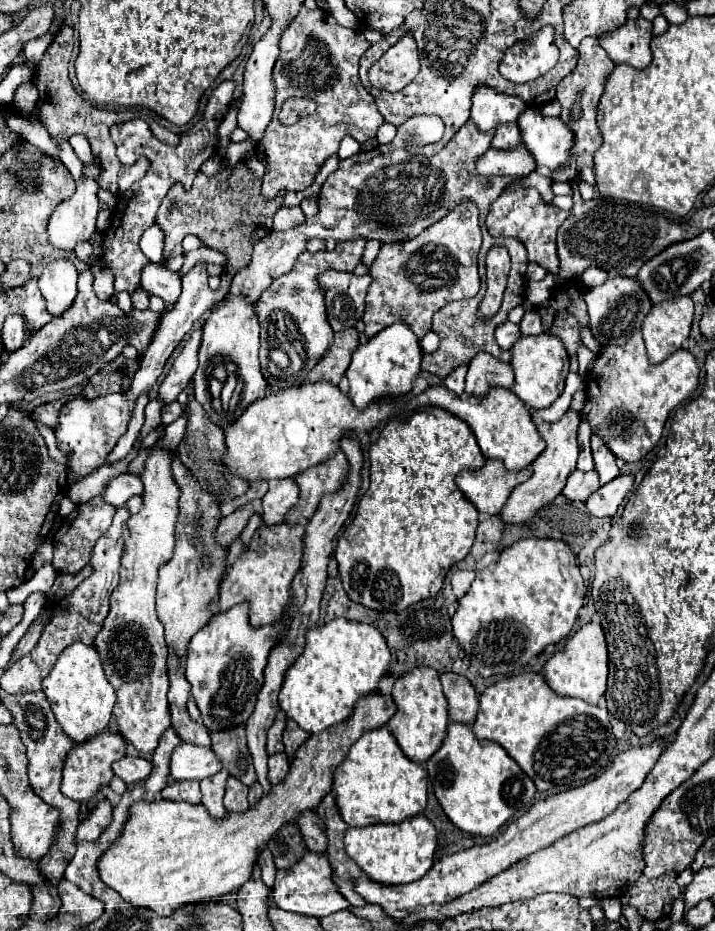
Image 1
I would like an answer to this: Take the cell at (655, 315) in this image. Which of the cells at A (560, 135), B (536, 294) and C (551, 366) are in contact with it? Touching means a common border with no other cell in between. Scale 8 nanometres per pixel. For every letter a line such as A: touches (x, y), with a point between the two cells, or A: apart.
A: apart
B: apart
C: apart

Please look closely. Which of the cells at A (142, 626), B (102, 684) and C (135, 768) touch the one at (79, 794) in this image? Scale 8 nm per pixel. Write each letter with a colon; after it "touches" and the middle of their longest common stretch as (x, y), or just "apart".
A: touches (123, 736)
B: touches (90, 737)
C: touches (114, 762)

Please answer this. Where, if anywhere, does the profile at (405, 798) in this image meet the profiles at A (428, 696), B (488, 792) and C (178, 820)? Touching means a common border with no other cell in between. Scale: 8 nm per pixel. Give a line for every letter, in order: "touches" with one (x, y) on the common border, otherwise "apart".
A: touches (400, 747)
B: touches (425, 771)
C: touches (348, 753)

